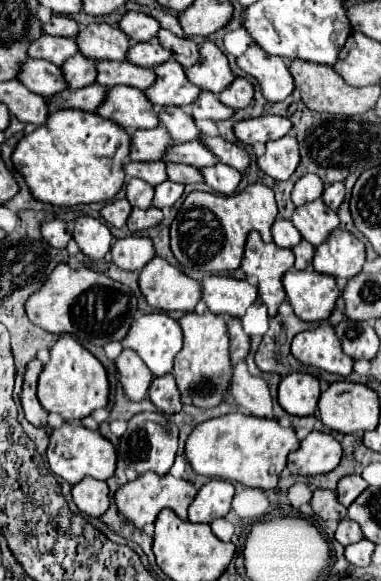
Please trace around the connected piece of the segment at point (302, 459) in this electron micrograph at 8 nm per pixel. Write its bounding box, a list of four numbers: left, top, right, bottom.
[287,432,341,476]

